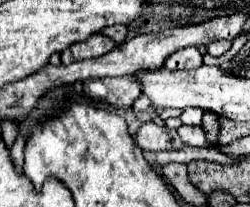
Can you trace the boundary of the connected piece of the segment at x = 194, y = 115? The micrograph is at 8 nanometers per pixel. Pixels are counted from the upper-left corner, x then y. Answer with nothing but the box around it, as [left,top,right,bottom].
[180,108,204,126]

